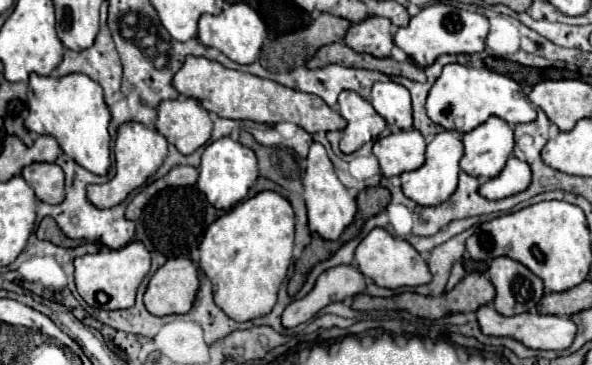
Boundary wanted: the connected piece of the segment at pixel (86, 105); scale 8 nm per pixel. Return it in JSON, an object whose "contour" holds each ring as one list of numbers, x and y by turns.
{"contour":[[37,73,29,75,31,105,25,127,37,135,53,135,63,153,75,159,81,167,91,173,107,175,111,167,109,151,109,121,111,113,103,101,103,89,93,79,87,79,83,73,71,73,65,77,43,77]]}

